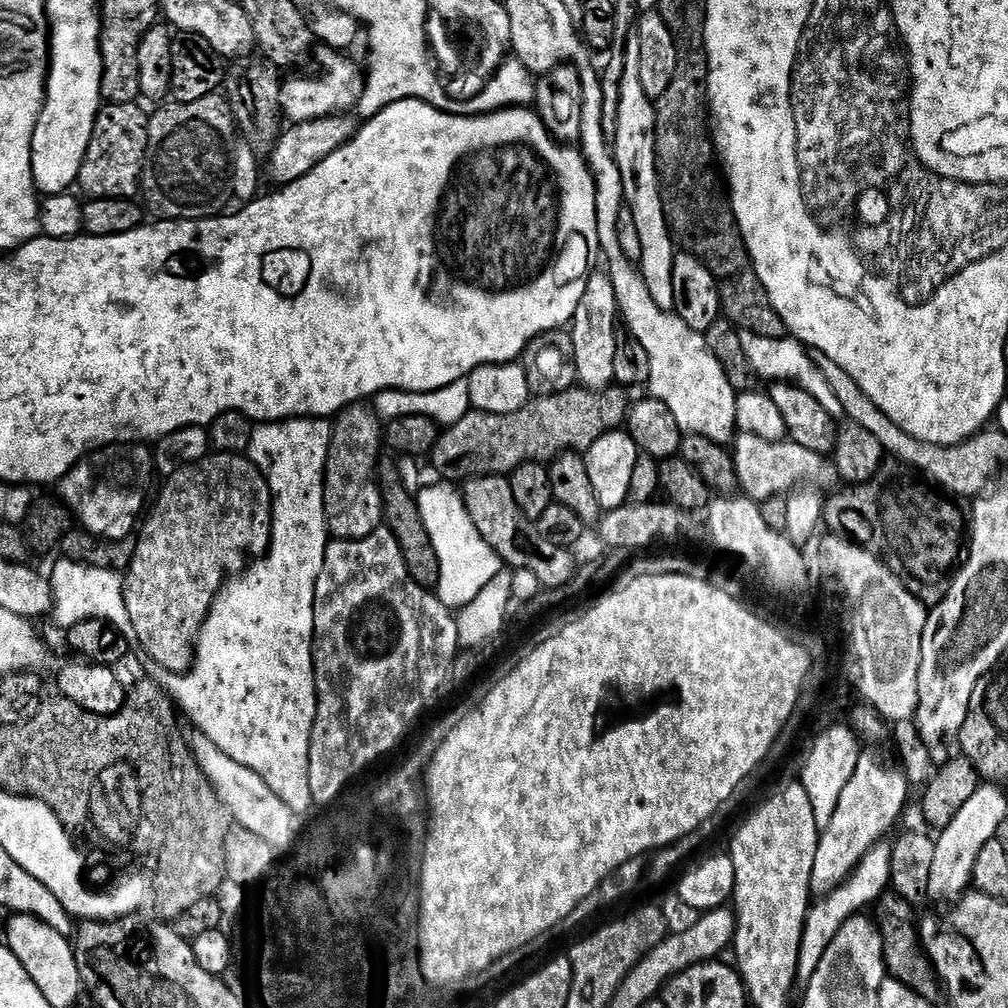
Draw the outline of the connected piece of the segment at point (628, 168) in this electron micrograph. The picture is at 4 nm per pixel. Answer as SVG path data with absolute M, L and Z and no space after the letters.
M629 36L624 43L624 65L620 83L620 101L616 119L616 135L611 145L616 157L618 174L622 174L622 190L627 215L634 228L638 230L642 244L642 256L638 267L650 290L650 298L658 302L664 312L675 309L674 302L674 247L672 232L668 228L668 216L664 213L664 194L660 187L660 175L656 169L656 106L653 100L642 90L642 65L638 63L638 38Z

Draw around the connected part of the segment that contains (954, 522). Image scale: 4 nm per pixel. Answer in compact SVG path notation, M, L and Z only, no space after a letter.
M893 458L885 459L880 465L880 469L876 471L876 476L870 478L861 484L853 484L851 486L841 487L841 492L833 491L832 497L824 500L824 519L823 527L829 528L831 535L838 540L847 540L857 548L863 548L865 552L872 552L883 560L884 565L889 568L894 575L902 582L902 586L906 586L906 590L910 590L910 594L914 594L914 598L918 598L925 606L935 606L942 602L942 598L946 598L946 594L952 585L952 577L959 569L962 561L966 556L966 508L963 508L961 501L951 492L945 491L944 488L937 486L935 483L929 482L923 475L914 474L913 469L904 463Z

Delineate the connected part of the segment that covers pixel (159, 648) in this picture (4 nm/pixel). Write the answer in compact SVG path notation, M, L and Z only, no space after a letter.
M230 452L204 456L198 462L178 469L163 483L164 489L152 513L150 508L139 525L140 541L134 544L132 561L122 576L124 601L132 623L131 635L134 640L136 636L145 654L157 664L157 669L183 674L192 666L196 635L200 633L216 595L229 577L245 567L252 551L260 554L267 549L272 535L274 497L264 473L247 455Z

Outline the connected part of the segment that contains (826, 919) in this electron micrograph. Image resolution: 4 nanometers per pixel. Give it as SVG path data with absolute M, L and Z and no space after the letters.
M881 842L874 845L862 858L851 876L839 888L834 889L827 896L819 897L809 907L808 916L804 919L804 933L800 943L800 957L798 958L798 970L796 971L797 977L801 981L806 982L812 977L818 962L822 962L822 954L826 954L826 946L830 946L834 934L838 934L838 930L842 930L845 922L852 916L871 909L879 901L880 897L889 891L892 882L892 875L890 874L891 861L891 843Z

